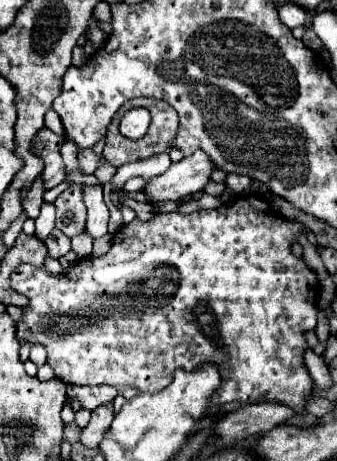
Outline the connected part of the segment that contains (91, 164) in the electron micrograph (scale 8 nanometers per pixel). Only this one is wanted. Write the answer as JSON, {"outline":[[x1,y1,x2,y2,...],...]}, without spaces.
{"outline":[[83,150,83,152,79,152,77,158,79,158,81,170,83,170,85,174,93,174,95,168,97,168,101,162,105,162,105,158,103,158,101,154,95,154,93,150]]}

